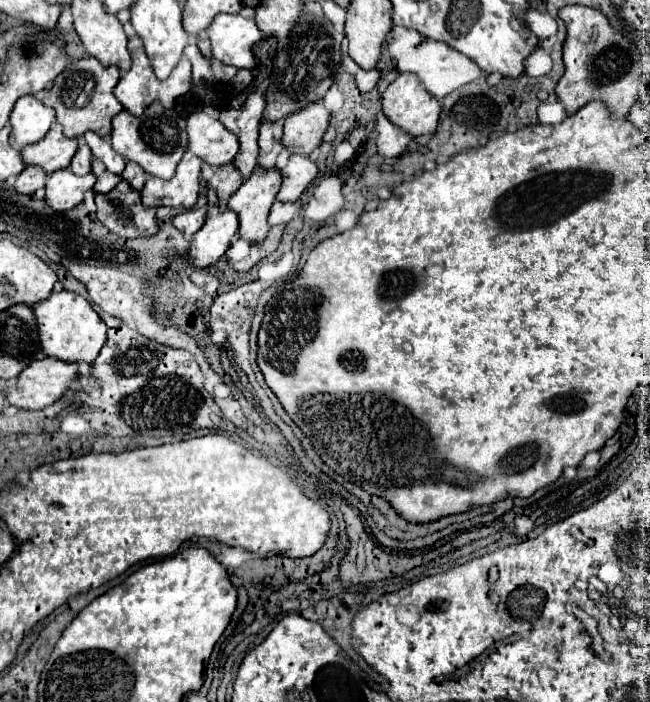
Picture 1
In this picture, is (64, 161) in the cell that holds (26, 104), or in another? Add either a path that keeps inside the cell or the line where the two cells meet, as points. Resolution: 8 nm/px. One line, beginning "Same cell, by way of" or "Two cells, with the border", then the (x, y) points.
Two cells, with the border (20, 151), (26, 146), (35, 145), (35, 143), (40, 142), (56, 121)

